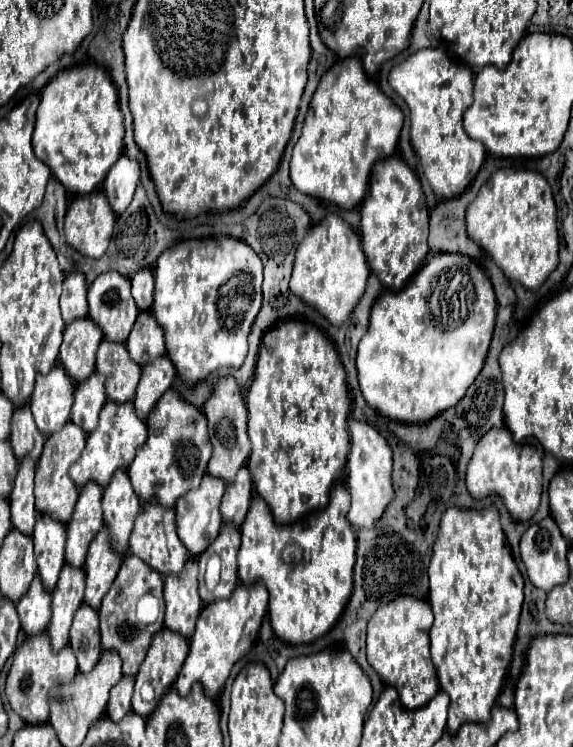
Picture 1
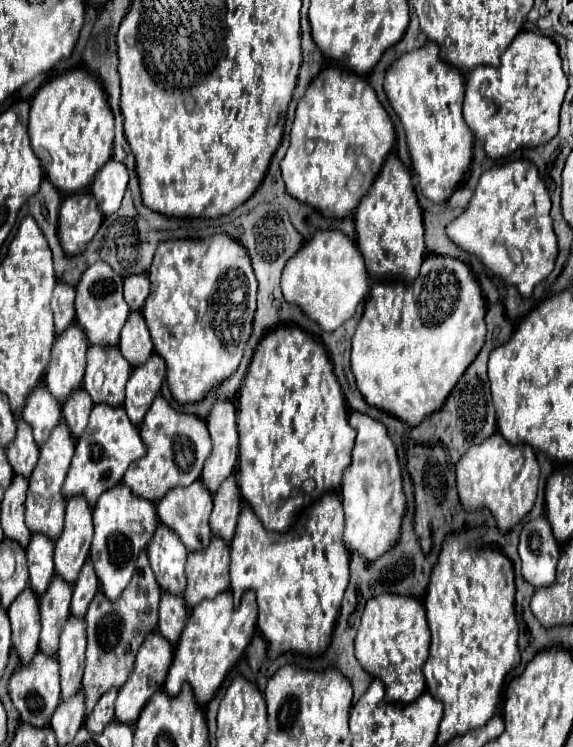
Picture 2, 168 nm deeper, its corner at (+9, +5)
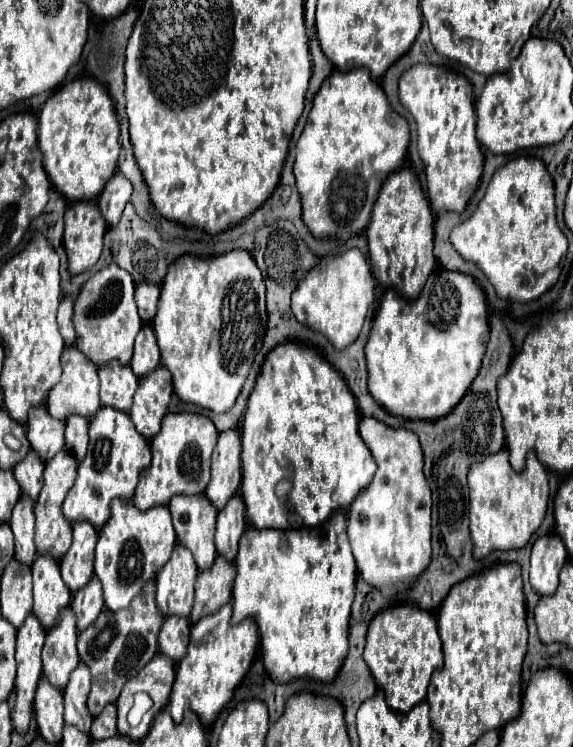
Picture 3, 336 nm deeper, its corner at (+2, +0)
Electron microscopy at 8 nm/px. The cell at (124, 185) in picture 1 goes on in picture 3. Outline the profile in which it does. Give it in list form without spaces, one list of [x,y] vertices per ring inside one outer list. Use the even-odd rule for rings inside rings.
[[[116,171],[98,199],[98,207],[100,211],[104,211],[104,219],[108,221],[108,225],[116,225],[120,221],[120,215],[126,203],[130,201],[130,195],[132,195],[132,183],[120,171]]]

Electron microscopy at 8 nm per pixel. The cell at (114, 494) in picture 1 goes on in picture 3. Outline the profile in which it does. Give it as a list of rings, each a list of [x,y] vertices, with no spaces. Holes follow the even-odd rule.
[[[114,499],[110,509],[112,513],[108,523],[98,531],[94,573],[100,577],[106,607],[110,611],[122,611],[140,593],[142,585],[154,579],[160,567],[164,567],[172,547],[176,545],[176,533],[168,507],[152,507],[152,511],[140,511],[130,501]]]

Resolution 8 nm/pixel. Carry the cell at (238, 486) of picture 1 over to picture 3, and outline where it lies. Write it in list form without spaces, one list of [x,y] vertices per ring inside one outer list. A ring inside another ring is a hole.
[[[234,495],[222,511],[218,511],[218,523],[216,523],[216,549],[218,555],[222,555],[228,561],[236,559],[238,541],[246,529],[246,507],[240,499],[240,495]]]

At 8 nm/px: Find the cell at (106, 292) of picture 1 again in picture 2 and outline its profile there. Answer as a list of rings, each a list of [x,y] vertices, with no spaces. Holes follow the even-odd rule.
[[[95,262],[83,272],[77,284],[75,308],[77,308],[75,322],[83,328],[91,346],[117,346],[119,344],[121,330],[129,316],[129,306],[123,300],[123,278],[107,262]]]

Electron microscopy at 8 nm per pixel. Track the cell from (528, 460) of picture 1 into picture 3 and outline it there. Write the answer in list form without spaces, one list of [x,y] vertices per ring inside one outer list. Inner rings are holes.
[[[508,451],[474,463],[468,471],[470,489],[470,533],[474,541],[476,559],[486,557],[496,549],[520,549],[528,543],[532,533],[540,527],[548,507],[548,475],[544,465],[530,451],[524,471],[514,471],[508,461]]]

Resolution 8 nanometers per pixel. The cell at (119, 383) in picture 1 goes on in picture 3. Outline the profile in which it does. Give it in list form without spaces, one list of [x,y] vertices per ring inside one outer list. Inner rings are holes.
[[[106,363],[98,369],[98,377],[100,377],[100,403],[128,413],[138,385],[138,377],[134,375],[132,367],[120,363]]]

